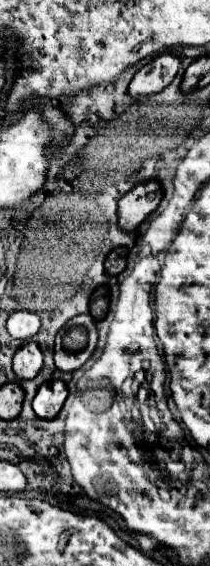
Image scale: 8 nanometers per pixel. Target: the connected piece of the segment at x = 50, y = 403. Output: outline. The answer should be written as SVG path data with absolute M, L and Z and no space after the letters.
M47 381L39 387L33 399L33 411L41 419L55 419L67 399L67 385L63 381Z

